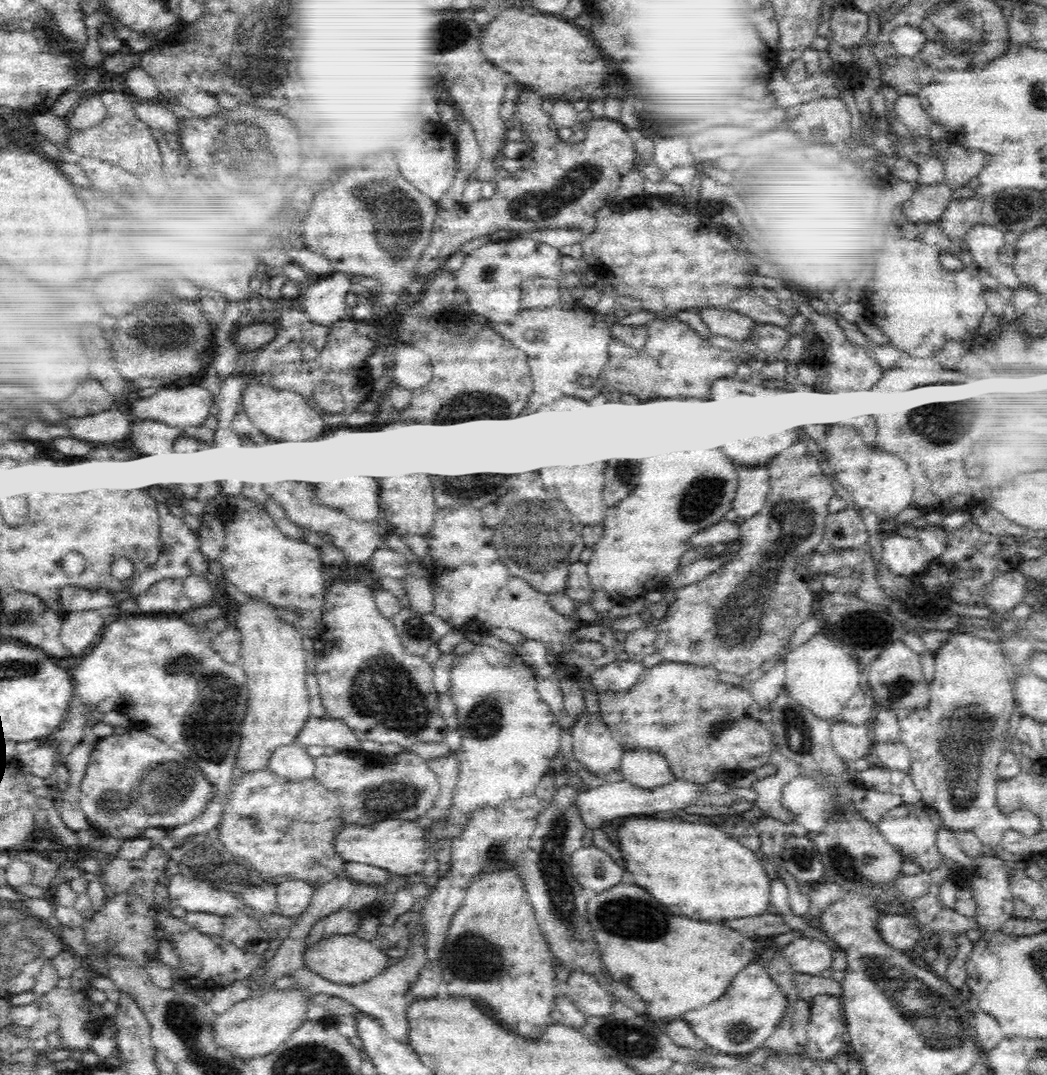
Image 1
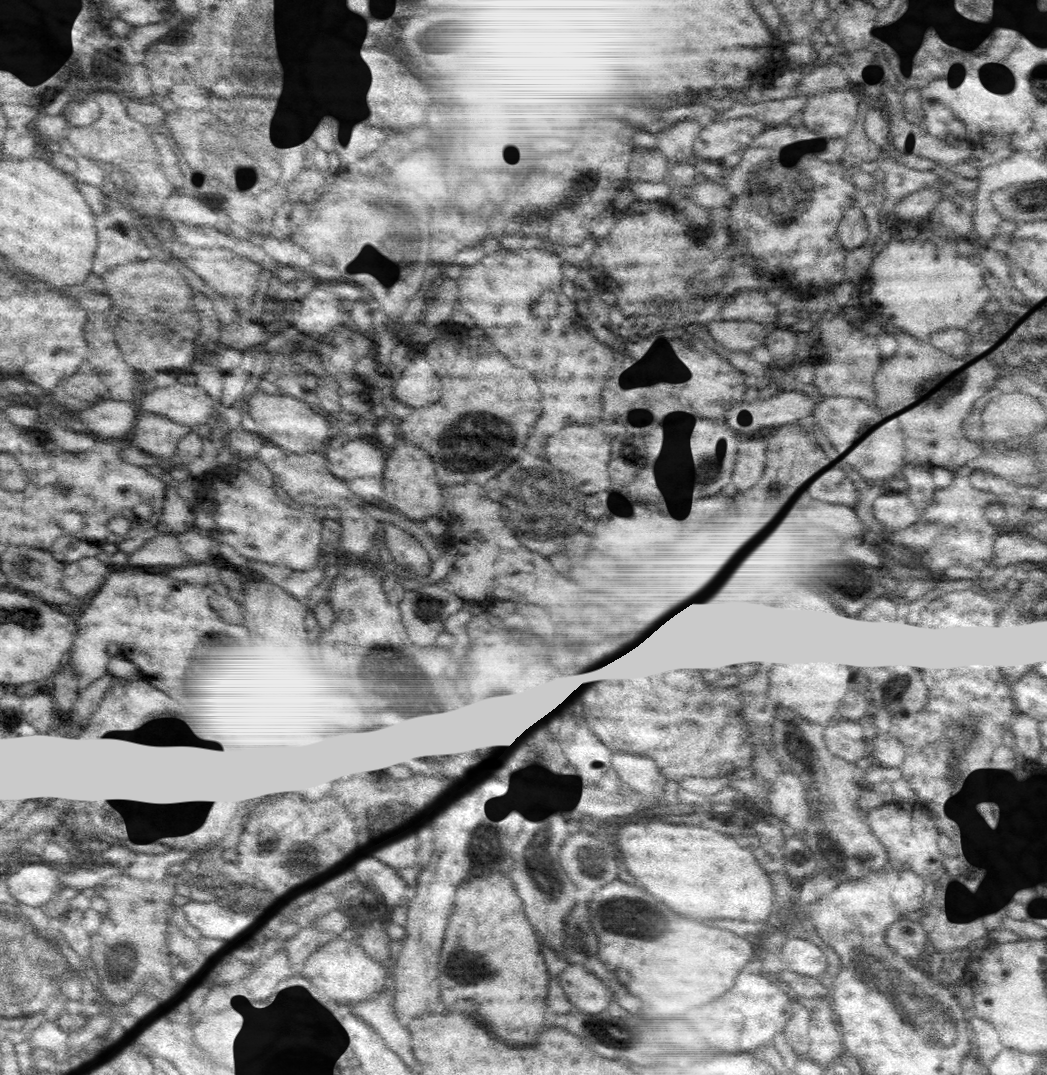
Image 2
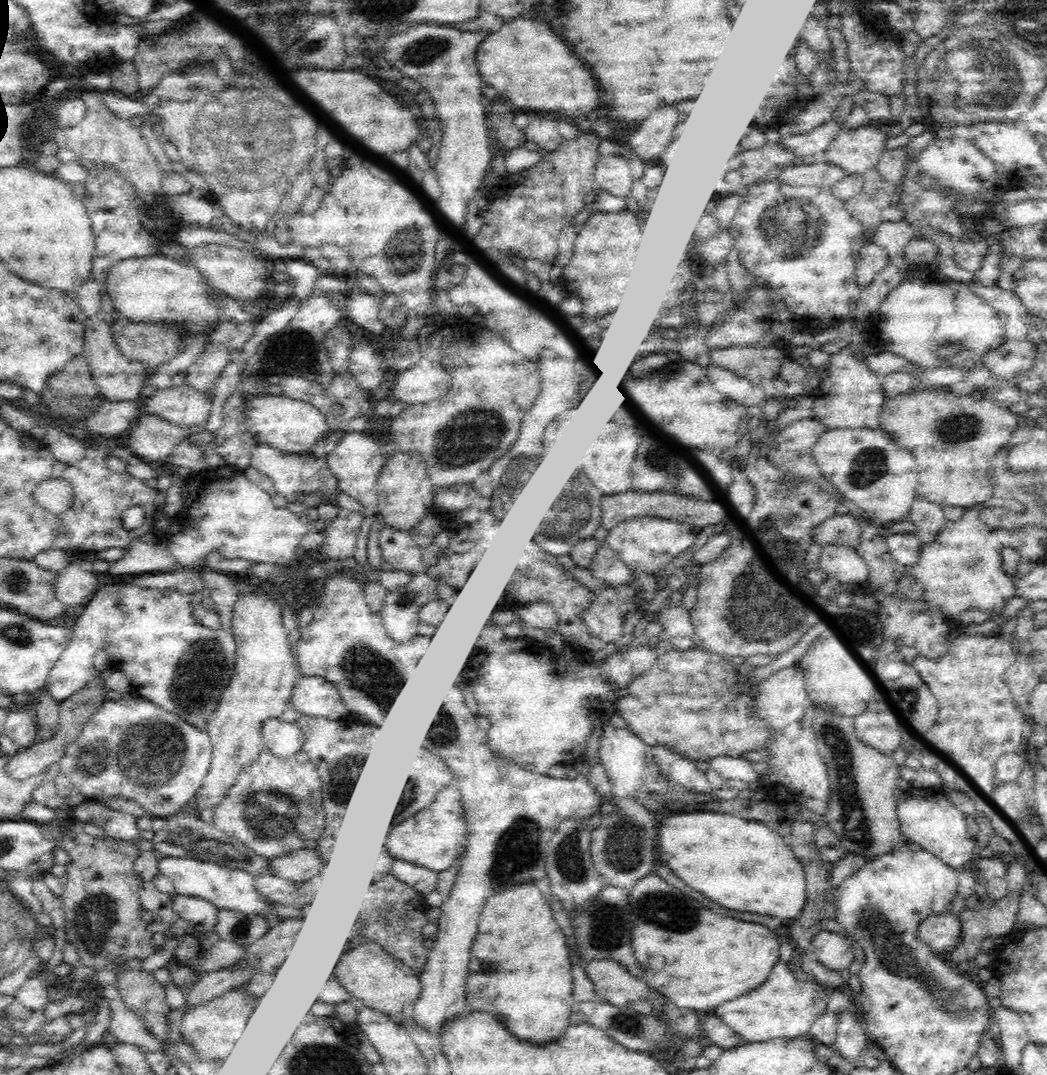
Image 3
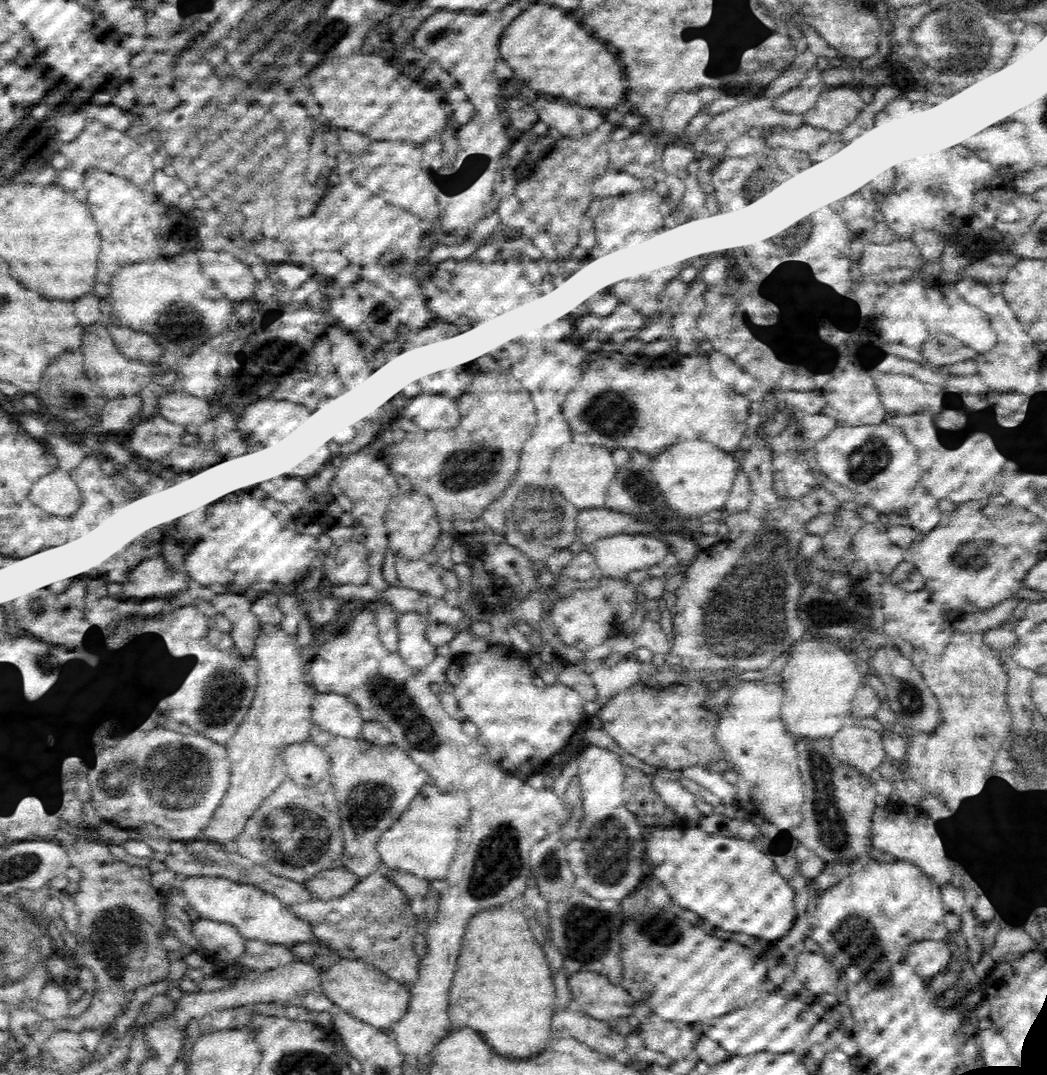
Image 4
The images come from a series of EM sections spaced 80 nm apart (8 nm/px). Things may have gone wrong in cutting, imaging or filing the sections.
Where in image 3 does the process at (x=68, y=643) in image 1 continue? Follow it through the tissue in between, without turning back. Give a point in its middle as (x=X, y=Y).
(x=74, y=587)

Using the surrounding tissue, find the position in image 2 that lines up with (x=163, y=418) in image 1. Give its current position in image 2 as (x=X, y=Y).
(x=165, y=414)

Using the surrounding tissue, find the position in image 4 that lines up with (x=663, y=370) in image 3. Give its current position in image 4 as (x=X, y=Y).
(x=669, y=358)

